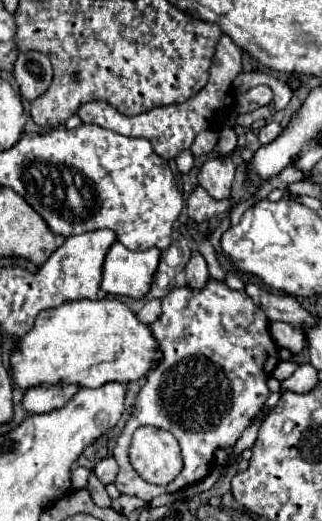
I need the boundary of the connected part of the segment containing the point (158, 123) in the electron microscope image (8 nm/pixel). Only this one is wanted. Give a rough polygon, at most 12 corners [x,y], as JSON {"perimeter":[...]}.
{"perimeter":[[222,36],[208,84],[182,104],[124,116],[104,100],[78,116],[152,142],[174,160],[234,108],[242,50]]}

